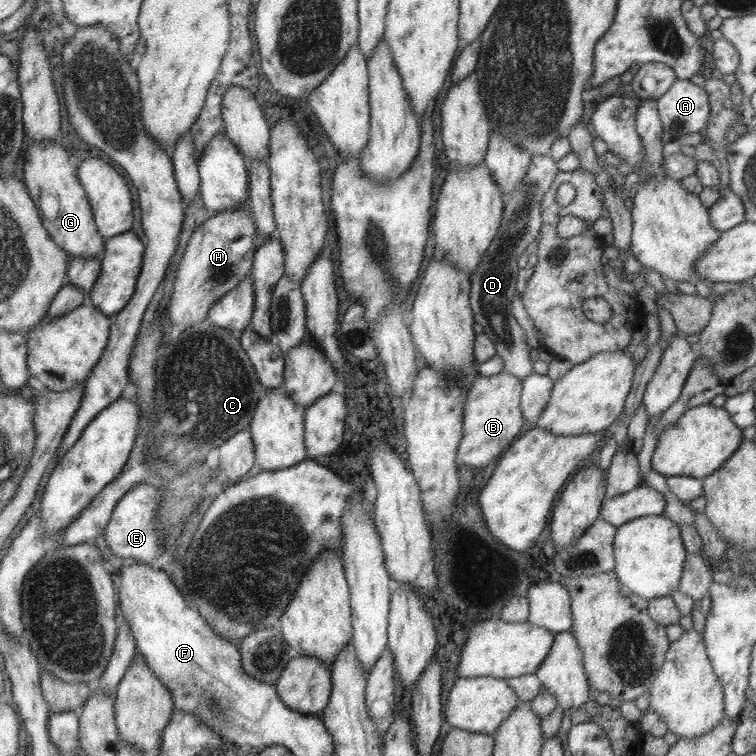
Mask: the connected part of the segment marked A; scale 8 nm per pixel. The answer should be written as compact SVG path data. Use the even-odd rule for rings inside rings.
M676 79L670 90L657 99L657 107L663 129L673 132L675 137L703 133L711 111L705 87L682 79Z

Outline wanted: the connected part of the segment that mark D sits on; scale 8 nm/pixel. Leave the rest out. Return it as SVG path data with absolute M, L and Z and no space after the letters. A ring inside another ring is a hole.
M534 155L527 173L521 183L515 186L513 193L505 202L498 233L492 238L486 249L480 266L473 272L471 280L471 309L475 322L482 325L484 333L494 342L497 356L505 362L505 370L516 376L522 383L533 373L530 356L531 347L527 344L524 328L512 316L512 296L517 290L517 276L523 265L523 254L526 248L538 240L541 233L542 199L550 190L553 180L560 172L551 155Z

